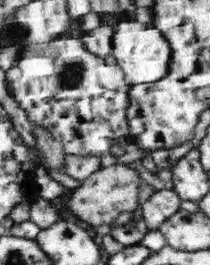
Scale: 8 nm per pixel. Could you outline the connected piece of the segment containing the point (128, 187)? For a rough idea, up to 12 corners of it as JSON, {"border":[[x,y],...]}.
{"border":[[100,167],[66,204],[93,227],[141,206],[141,174]]}

